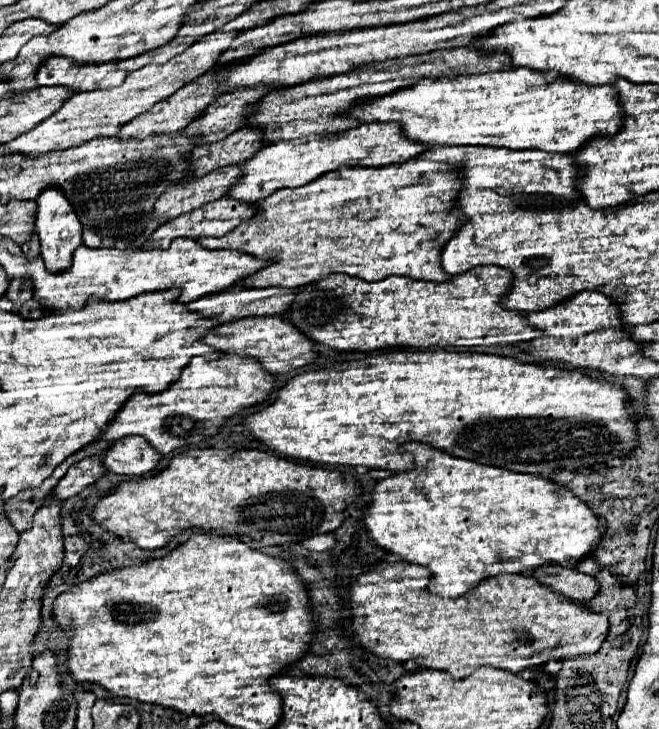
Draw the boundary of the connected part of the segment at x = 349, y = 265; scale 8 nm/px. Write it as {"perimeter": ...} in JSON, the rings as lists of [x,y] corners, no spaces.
{"perimeter":[[[412,159],[408,163],[396,163],[396,165],[388,165],[388,167],[340,167],[338,171],[324,173],[320,179],[314,179],[312,183],[308,183],[304,187],[276,191],[272,197],[260,201],[262,205],[260,205],[260,211],[254,215],[254,219],[240,223],[234,231],[230,231],[224,237],[198,239],[198,243],[204,245],[206,249],[238,249],[238,251],[244,251],[248,255],[256,255],[262,259],[274,259],[272,265],[264,267],[256,275],[242,281],[244,285],[250,285],[256,289],[258,287],[298,287],[298,285],[312,283],[316,279],[326,279],[326,275],[334,275],[334,273],[344,273],[344,275],[358,277],[364,281],[380,281],[380,279],[386,279],[390,275],[412,277],[418,281],[420,279],[448,281],[448,279],[452,279],[452,275],[448,275],[440,267],[440,247],[444,243],[448,243],[448,239],[452,237],[452,231],[456,231],[456,227],[460,225],[460,211],[456,211],[456,195],[460,195],[460,175],[456,175],[456,167],[452,167],[452,163],[432,163],[432,161],[424,161],[424,159]]]}

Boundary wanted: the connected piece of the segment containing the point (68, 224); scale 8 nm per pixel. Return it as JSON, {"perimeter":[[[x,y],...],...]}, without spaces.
{"perimeter":[[[56,187],[42,191],[40,197],[36,199],[36,203],[38,203],[36,231],[40,237],[40,245],[42,245],[40,257],[42,257],[44,265],[48,267],[48,271],[66,271],[72,265],[72,253],[82,243],[82,223],[78,221],[76,213],[74,213],[72,205],[68,203],[68,199],[64,197],[64,193]]]}

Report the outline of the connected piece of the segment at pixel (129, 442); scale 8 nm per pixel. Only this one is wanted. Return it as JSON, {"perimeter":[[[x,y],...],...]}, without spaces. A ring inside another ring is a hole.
{"perimeter":[[[124,437],[118,439],[106,453],[104,465],[112,473],[142,477],[158,467],[162,455],[144,437]]]}

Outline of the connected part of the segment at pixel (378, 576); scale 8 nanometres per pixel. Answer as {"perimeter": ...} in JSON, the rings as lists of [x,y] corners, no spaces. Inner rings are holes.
{"perimeter":[[[381,563],[378,568],[362,573],[350,587],[352,599],[352,629],[362,645],[382,659],[416,661],[428,669],[440,669],[452,673],[454,679],[466,679],[482,665],[520,673],[530,667],[546,665],[548,661],[562,661],[566,657],[594,655],[600,651],[608,635],[608,617],[590,611],[586,605],[578,605],[572,599],[552,591],[552,587],[540,583],[532,575],[500,575],[482,581],[474,591],[458,599],[446,599],[432,595],[426,585],[432,573],[412,563]]]}

